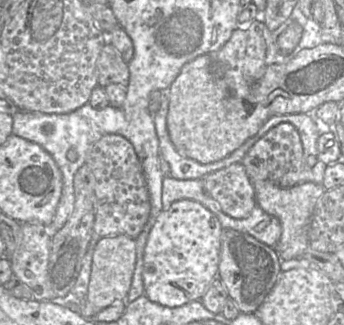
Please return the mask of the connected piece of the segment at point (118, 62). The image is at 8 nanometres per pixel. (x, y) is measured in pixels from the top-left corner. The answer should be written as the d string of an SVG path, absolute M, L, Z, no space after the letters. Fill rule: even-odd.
M109 42L102 47L96 67L98 86L118 84L127 87L129 83L128 63Z

